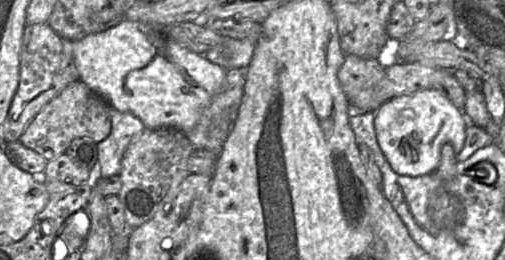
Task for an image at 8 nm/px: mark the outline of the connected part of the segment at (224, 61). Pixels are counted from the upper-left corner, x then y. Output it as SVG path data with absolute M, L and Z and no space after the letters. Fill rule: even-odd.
M228 36L221 37L221 43L204 54L211 63L217 64L226 71L231 69L247 69L249 66L255 45L252 40L233 39Z

